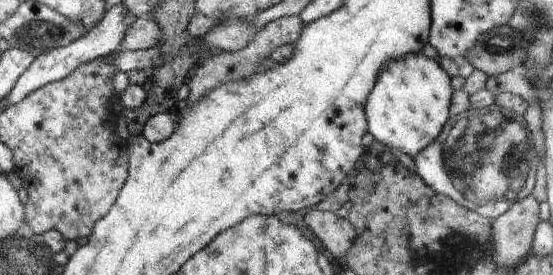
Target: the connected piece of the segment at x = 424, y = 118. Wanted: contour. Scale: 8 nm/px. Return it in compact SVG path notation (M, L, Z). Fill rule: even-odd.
M422 52L396 58L382 70L368 96L365 114L369 134L387 148L395 148L414 159L438 138L451 118L450 106L454 92L450 76L434 59L427 58Z

